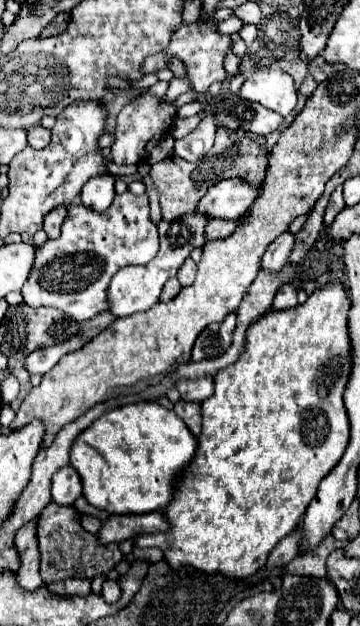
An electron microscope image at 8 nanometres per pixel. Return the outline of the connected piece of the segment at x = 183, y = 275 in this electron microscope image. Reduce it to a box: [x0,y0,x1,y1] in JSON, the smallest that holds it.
[177,258,197,286]

